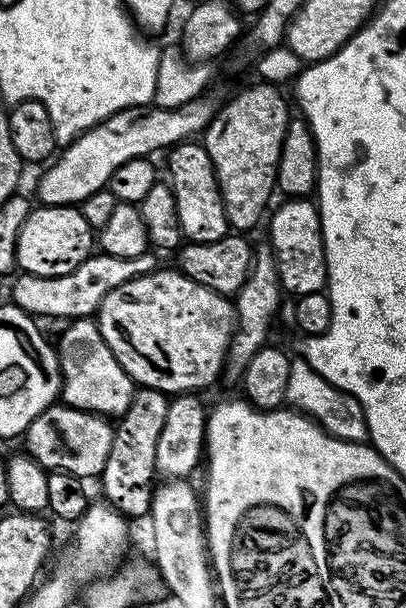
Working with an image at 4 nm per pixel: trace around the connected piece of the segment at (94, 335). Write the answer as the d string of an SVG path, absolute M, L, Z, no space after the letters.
M91 316L73 320L69 325L72 326L60 337L60 345L58 341L61 380L60 397L63 404L75 409L84 409L87 413L98 413L109 419L119 418L120 414L125 413L130 407L134 392L134 382L116 361L110 347L104 342L97 322Z

